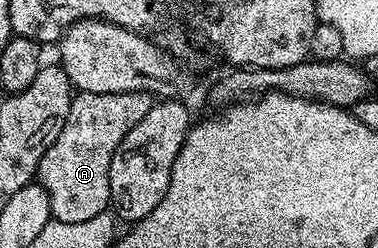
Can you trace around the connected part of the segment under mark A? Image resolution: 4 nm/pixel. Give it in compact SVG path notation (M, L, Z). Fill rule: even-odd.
M132 91L131 93L87 93L74 94L71 101L71 113L67 113L67 121L63 121L63 129L55 141L51 141L51 149L43 153L37 162L36 182L47 193L51 201L51 216L64 223L75 221L91 221L91 217L99 217L99 213L110 210L108 173L111 168L112 154L119 146L119 141L127 136L128 130L134 128L153 107L154 96L148 91Z

